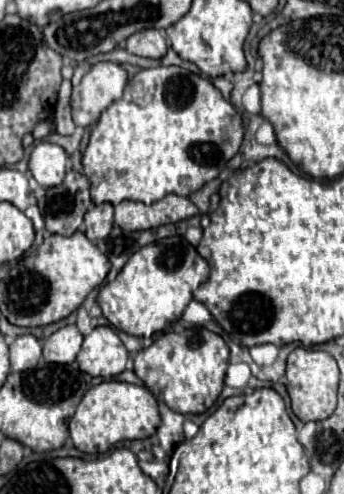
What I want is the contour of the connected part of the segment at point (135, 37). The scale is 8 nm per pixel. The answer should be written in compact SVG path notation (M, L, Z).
M149 28L149 30L141 30L141 32L131 34L125 42L125 50L131 54L137 54L137 56L163 58L167 52L167 42L159 30Z

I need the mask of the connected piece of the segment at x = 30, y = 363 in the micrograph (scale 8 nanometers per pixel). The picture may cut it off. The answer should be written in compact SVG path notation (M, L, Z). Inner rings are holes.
M23 334L17 336L15 342L9 346L9 354L11 354L11 368L15 372L27 372L33 370L41 360L41 344L35 336Z

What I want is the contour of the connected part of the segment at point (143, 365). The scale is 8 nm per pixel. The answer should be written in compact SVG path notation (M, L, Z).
M185 328L183 332L165 332L149 348L135 356L135 374L145 382L153 396L179 414L207 412L223 390L229 348L225 340L205 328Z

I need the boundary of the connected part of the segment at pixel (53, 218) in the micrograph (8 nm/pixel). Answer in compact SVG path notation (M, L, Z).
M67 172L63 184L49 188L39 200L47 230L71 236L79 230L83 214L93 208L89 198L89 180L79 172Z

